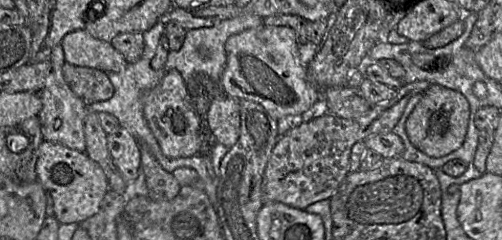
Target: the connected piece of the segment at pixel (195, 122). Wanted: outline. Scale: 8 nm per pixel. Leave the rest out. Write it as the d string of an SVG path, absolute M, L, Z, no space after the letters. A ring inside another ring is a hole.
M178 70L168 71L154 88L145 93L143 112L147 124L165 156L183 158L200 153L202 146L201 120L193 105L189 89Z

